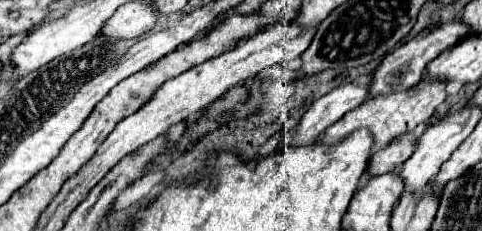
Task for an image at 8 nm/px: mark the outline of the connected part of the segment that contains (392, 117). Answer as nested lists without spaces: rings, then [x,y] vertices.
[[[419,81],[417,85],[413,85],[407,91],[401,93],[389,93],[389,95],[379,95],[375,99],[365,101],[363,105],[359,105],[357,109],[349,111],[347,115],[343,115],[343,119],[339,119],[337,123],[333,123],[323,139],[319,139],[319,143],[339,143],[341,139],[345,139],[351,131],[359,129],[359,127],[367,127],[371,129],[371,133],[375,133],[375,143],[373,143],[373,151],[383,149],[385,145],[389,145],[395,137],[403,135],[405,131],[415,131],[419,127],[423,127],[429,117],[435,113],[435,109],[445,101],[445,81]]]

